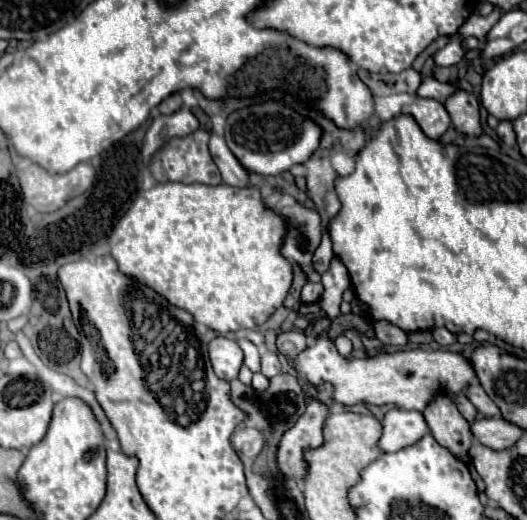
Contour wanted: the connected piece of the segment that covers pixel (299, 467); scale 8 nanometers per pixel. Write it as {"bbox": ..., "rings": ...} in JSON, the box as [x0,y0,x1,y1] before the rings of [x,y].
{"bbox":[278,400,328,478],"rings":[[[308,400],[306,414],[282,436],[278,448],[278,468],[290,478],[302,478],[306,474],[306,462],[302,462],[304,446],[322,444],[322,418],[328,408],[318,400]]]}

